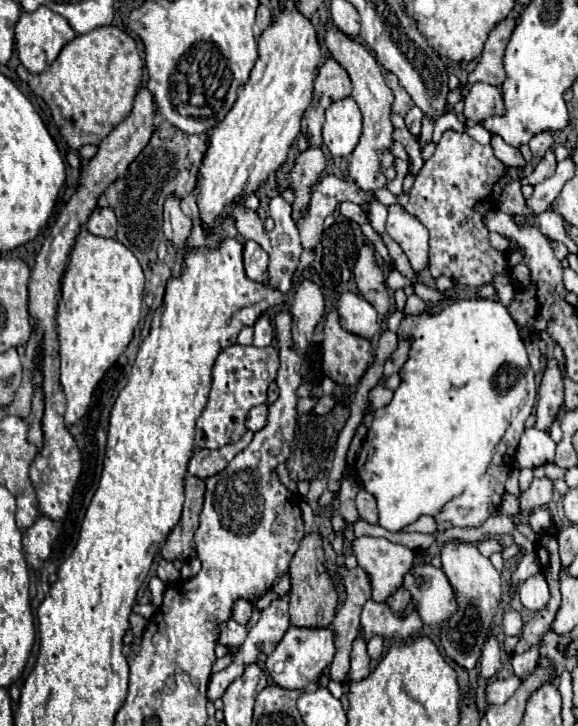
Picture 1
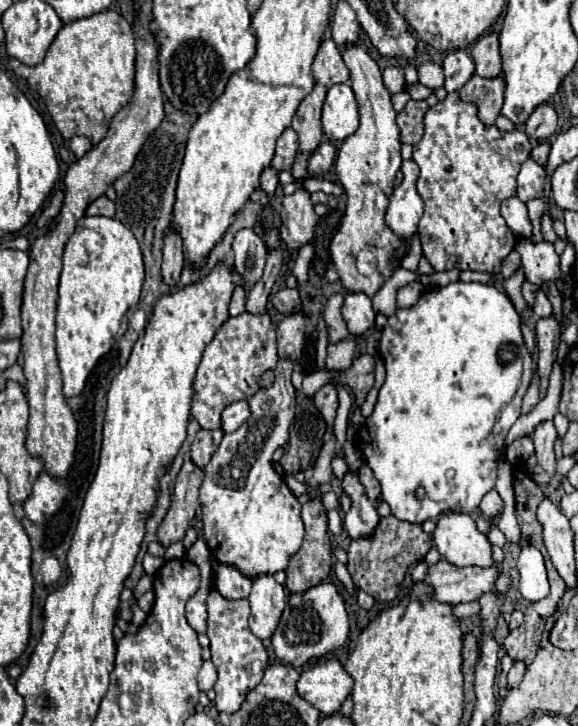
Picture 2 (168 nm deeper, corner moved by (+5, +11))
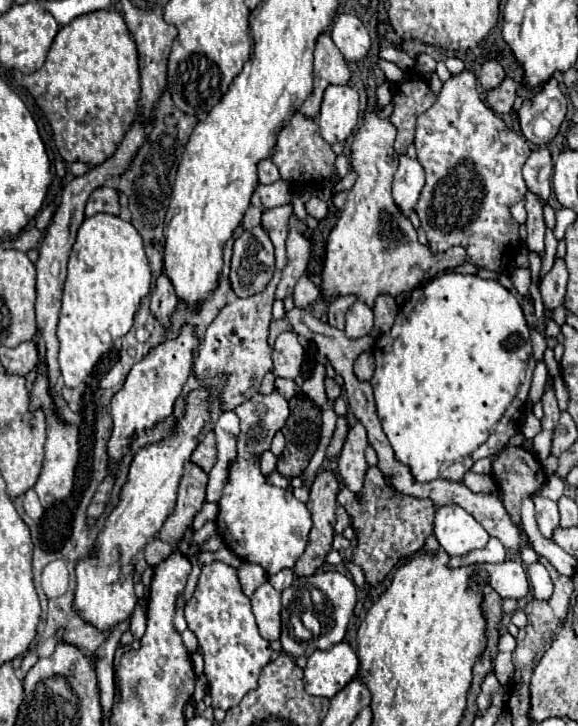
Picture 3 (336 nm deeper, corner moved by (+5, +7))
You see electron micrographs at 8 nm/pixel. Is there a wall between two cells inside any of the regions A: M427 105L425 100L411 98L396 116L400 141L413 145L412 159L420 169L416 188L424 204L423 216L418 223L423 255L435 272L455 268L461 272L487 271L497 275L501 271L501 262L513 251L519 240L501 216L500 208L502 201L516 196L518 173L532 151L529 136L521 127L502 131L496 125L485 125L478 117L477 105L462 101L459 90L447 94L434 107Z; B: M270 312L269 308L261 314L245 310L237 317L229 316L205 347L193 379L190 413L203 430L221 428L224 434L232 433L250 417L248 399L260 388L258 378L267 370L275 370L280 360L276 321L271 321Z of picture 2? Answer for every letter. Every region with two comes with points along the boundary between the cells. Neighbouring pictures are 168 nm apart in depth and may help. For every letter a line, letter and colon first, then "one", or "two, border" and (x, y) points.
A: two, border (429, 107), (424, 113), (422, 136), (414, 146)
B: two, border (247, 401), (236, 400), (229, 404), (220, 414), (220, 427)

